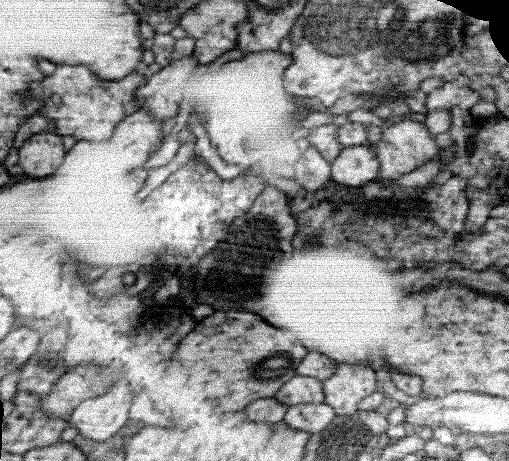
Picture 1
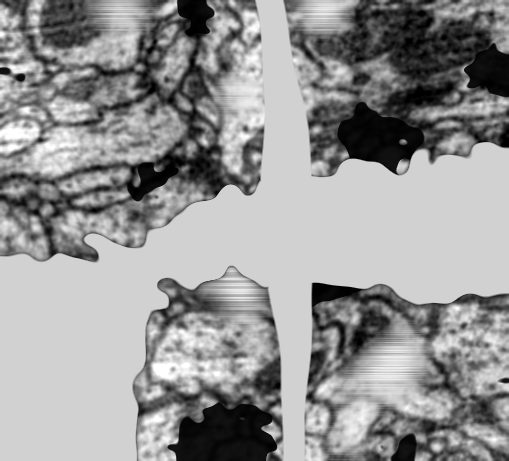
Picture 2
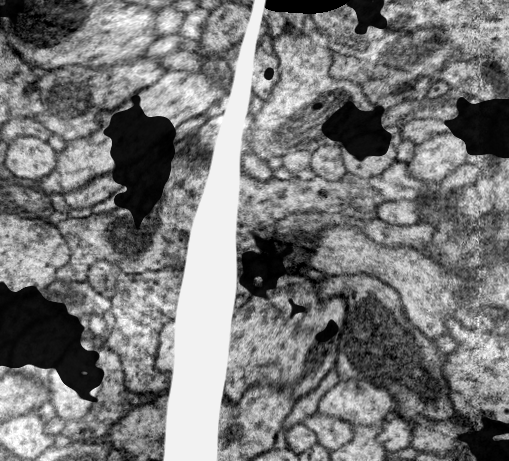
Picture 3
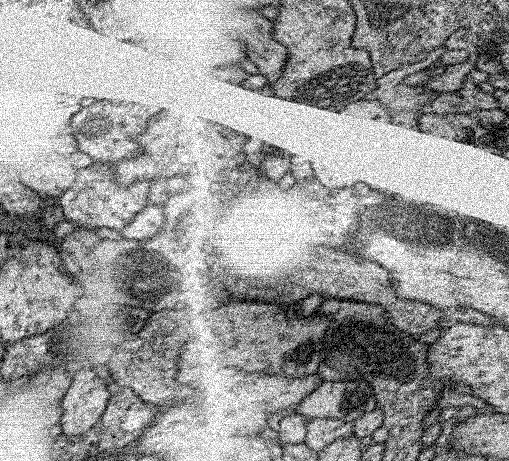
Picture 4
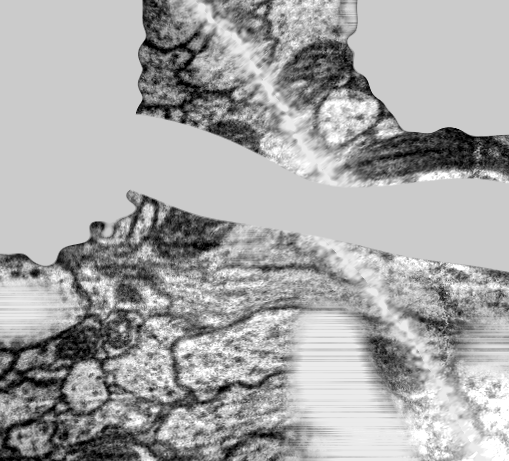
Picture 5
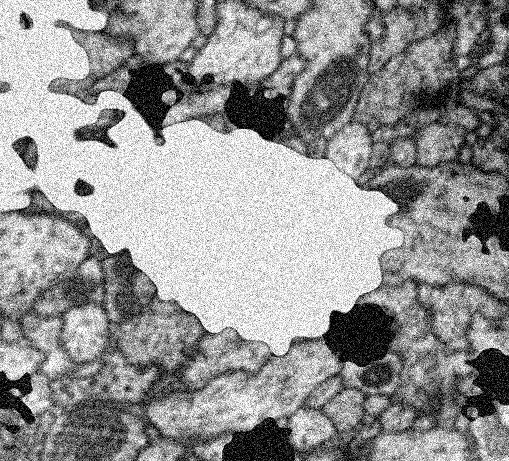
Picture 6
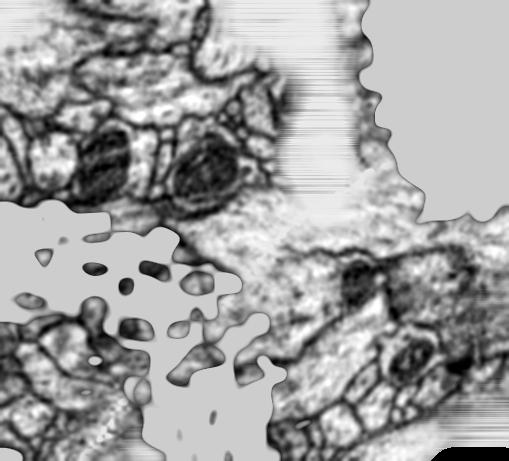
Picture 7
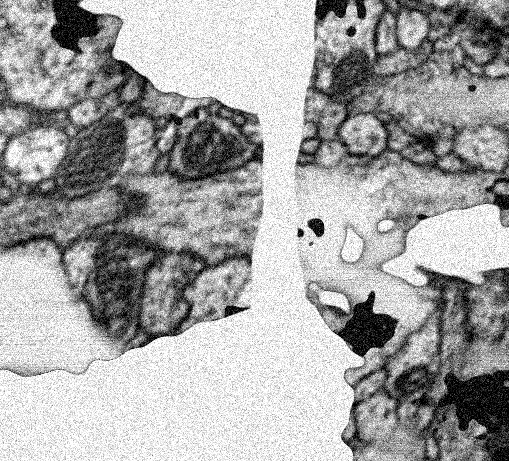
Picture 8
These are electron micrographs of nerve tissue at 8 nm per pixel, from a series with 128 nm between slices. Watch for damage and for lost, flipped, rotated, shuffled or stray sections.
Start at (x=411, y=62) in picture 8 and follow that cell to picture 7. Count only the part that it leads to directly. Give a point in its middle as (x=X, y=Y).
(x=364, y=60)

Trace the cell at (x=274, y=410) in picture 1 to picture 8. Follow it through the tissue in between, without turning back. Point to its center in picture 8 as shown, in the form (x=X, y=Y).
(x=367, y=387)

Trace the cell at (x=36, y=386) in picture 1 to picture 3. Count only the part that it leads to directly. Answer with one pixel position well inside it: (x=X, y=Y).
(x=73, y=300)

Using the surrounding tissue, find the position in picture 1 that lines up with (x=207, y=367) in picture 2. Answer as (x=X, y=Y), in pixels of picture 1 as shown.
(x=216, y=361)

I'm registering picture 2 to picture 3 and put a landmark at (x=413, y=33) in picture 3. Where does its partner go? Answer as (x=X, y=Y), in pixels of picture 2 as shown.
(x=423, y=38)

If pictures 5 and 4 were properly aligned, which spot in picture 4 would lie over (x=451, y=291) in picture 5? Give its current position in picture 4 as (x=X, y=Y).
(x=462, y=278)

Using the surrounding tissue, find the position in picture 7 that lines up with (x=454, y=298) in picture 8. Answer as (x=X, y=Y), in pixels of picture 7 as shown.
(x=442, y=282)

